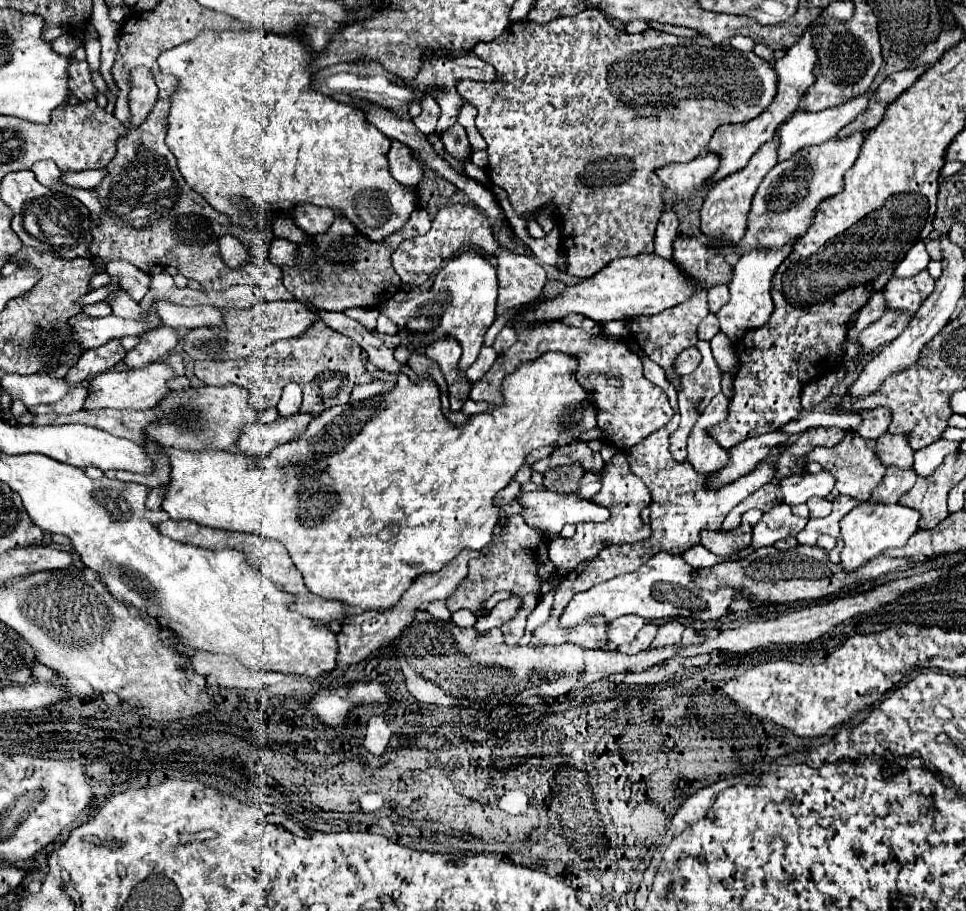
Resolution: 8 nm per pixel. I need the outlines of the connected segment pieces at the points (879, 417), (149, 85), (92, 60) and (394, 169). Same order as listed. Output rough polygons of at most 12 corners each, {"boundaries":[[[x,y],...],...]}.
{"boundaries":[[[887,408],[863,410],[857,432],[863,438],[879,438],[891,424]],[[147,68],[130,74],[131,126],[151,114],[157,86]],[[99,40],[84,42],[91,71],[100,68]],[[393,140],[389,172],[403,186],[419,184],[421,164]]]}

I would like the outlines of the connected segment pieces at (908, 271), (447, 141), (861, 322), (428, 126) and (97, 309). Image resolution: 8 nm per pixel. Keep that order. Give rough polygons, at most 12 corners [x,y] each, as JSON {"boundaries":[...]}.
{"boundaries":[[[917,242],[895,268],[895,276],[907,278],[925,270],[929,254]],[[453,124],[441,142],[457,160],[469,156],[467,132]],[[875,292],[847,332],[851,342],[859,342],[859,332],[879,320],[887,310],[887,300]],[[421,100],[421,116],[413,122],[429,136],[437,124],[437,102]],[[107,302],[83,306],[87,316],[107,316],[111,306]]]}

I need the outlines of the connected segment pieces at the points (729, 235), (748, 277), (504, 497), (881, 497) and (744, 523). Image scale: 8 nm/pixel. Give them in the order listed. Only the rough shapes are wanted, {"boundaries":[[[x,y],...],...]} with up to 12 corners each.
{"boundaries":[[[779,134],[743,170],[711,186],[701,230],[737,244],[763,176],[777,164]],[[797,238],[779,252],[751,250],[733,266],[731,300],[717,312],[731,338],[773,312],[771,280]],[[511,484],[497,496],[501,506],[519,494],[521,486]],[[889,466],[871,502],[899,502],[915,484],[915,468]],[[763,512],[743,514],[731,532],[705,532],[701,544],[719,558],[751,546]]]}

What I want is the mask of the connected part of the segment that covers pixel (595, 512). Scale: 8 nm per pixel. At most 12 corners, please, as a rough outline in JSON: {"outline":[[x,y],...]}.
{"outline":[[521,492],[529,526],[559,536],[565,524],[601,522],[609,510],[575,492]]}

